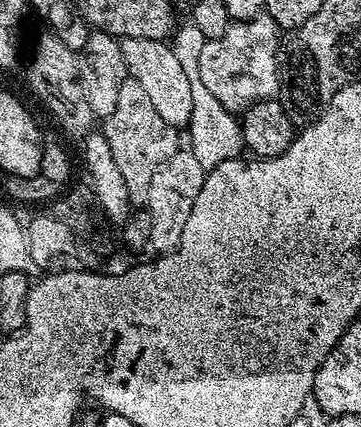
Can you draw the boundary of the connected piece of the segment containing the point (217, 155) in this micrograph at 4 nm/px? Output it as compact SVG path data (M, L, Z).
M193 23L185 24L179 24L175 28L172 34L172 48L176 60L181 63L188 75L188 84L192 87L192 115L188 126L188 132L190 132L188 148L192 155L196 155L200 167L209 171L215 169L220 163L241 158L246 144L242 134L241 120L224 107L220 107L217 99L208 92L208 87L200 83L200 51L204 48L204 43L208 38Z

